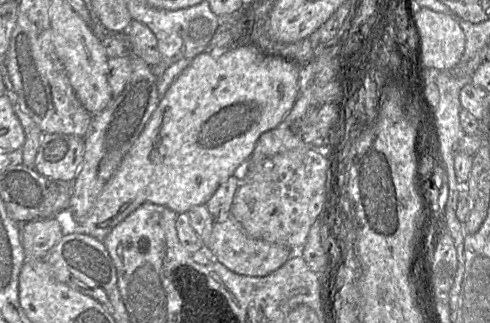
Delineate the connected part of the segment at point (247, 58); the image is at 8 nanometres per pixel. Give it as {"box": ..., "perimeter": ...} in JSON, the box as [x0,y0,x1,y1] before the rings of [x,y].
{"box":[63,42,300,241],"perimeter":[[[241,42],[218,53],[204,51],[198,54],[161,98],[87,217],[76,221],[69,210],[65,212],[63,234],[85,233],[104,241],[117,224],[144,203],[162,205],[178,214],[205,204],[221,183],[234,175],[243,163],[247,163],[259,137],[284,120],[299,94],[300,66],[286,58],[265,54],[254,43]]]}

